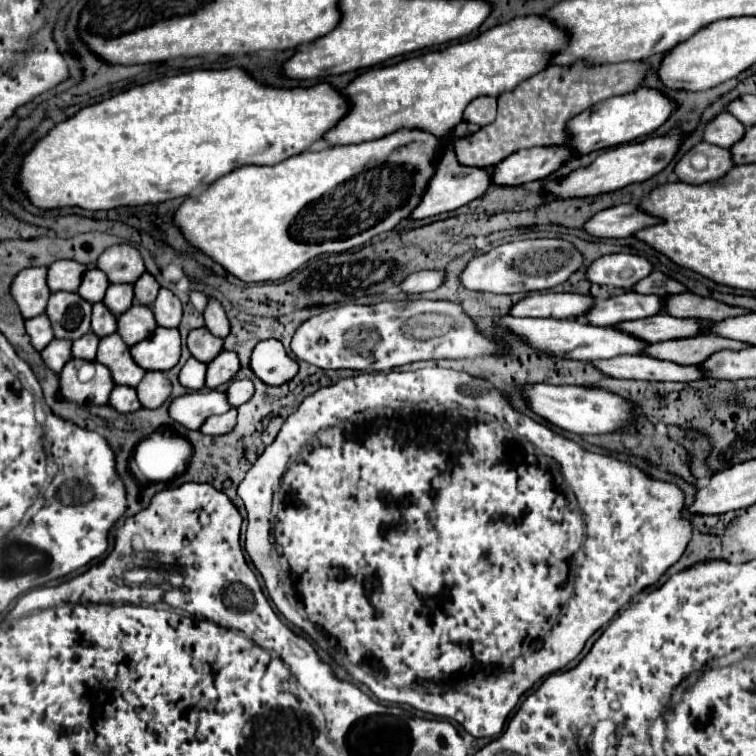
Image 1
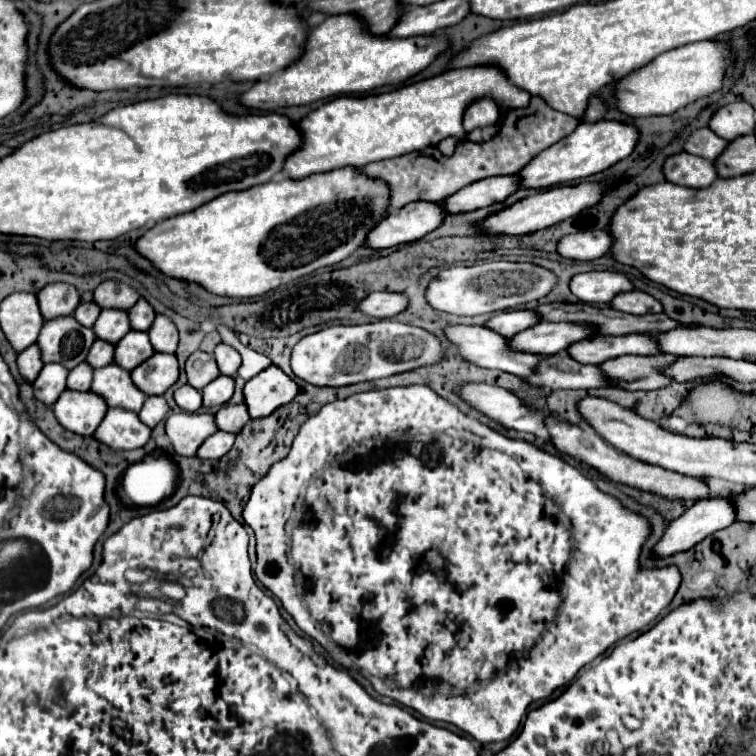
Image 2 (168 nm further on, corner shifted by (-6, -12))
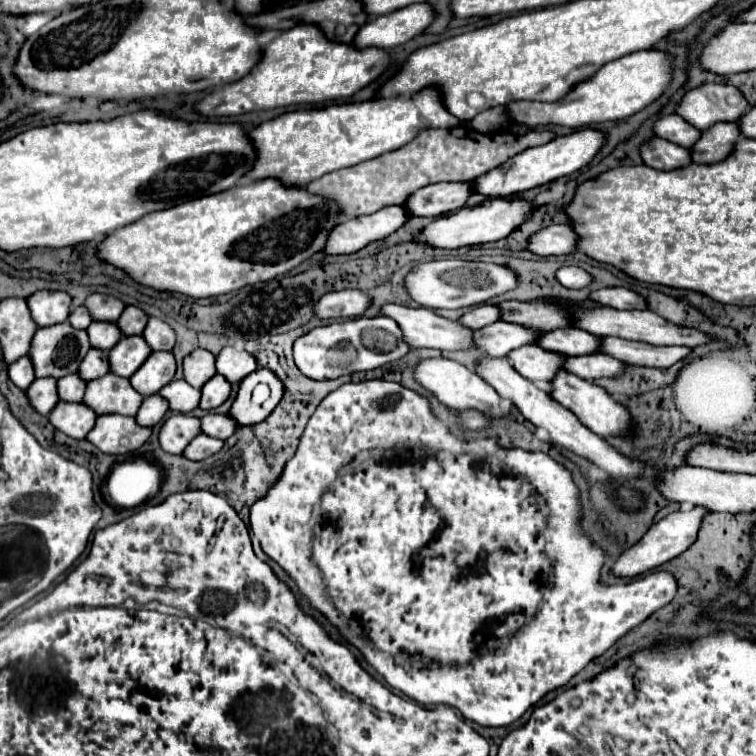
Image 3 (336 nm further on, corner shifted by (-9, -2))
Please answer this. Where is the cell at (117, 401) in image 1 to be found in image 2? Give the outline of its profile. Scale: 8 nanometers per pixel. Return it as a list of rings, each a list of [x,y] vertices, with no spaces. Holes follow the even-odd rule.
[[[110,408],[94,432],[94,438],[116,452],[142,448],[150,440],[150,428],[140,422],[138,414],[124,412],[122,408]]]

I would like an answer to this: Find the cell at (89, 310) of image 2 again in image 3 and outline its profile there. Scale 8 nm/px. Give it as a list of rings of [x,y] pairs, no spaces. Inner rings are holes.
[[[77,306],[71,314],[69,314],[69,322],[71,326],[75,326],[77,330],[85,330],[91,324],[91,314],[87,314],[87,306]]]

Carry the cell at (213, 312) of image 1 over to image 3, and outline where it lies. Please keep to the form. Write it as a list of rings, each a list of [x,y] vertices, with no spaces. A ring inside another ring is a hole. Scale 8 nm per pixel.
[[[225,346],[217,356],[217,372],[223,374],[231,384],[241,382],[253,370],[257,370],[257,362],[245,350],[235,350],[231,346]]]

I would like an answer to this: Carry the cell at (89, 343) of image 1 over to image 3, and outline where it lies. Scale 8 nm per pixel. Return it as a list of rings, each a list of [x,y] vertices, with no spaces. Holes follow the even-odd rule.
[[[69,374],[67,378],[61,378],[57,382],[57,388],[59,388],[59,398],[61,400],[67,400],[67,402],[81,402],[83,400],[83,390],[85,390],[85,384],[83,378],[79,378],[79,374]]]

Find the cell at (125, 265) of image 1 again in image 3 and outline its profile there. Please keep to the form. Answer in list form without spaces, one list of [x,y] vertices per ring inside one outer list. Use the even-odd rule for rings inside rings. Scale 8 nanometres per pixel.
[[[101,292],[87,296],[85,306],[89,308],[93,320],[111,320],[111,322],[115,322],[125,308],[125,304],[119,298],[107,296],[107,294],[101,294]]]

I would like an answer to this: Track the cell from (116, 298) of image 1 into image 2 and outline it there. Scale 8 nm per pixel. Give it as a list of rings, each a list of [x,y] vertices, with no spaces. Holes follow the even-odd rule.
[[[102,310],[92,330],[94,330],[94,334],[96,334],[98,340],[116,346],[130,332],[130,328],[128,328],[128,316],[126,316],[126,312]]]

